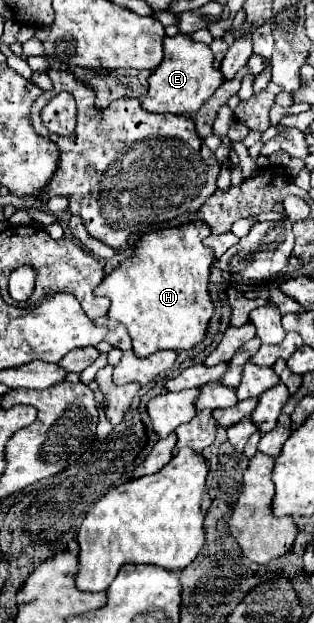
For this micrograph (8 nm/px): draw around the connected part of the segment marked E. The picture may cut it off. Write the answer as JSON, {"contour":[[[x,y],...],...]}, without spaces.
{"contour":[[[175,35],[163,39],[165,57],[149,77],[149,91],[141,99],[143,109],[151,113],[189,115],[195,113],[223,83],[223,73],[213,67],[213,53],[209,45],[195,43],[189,35]]]}

